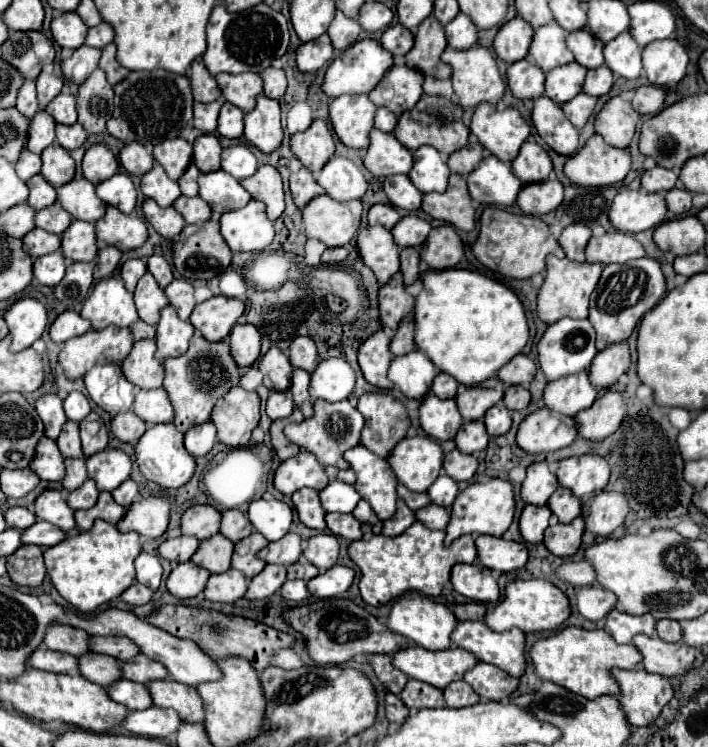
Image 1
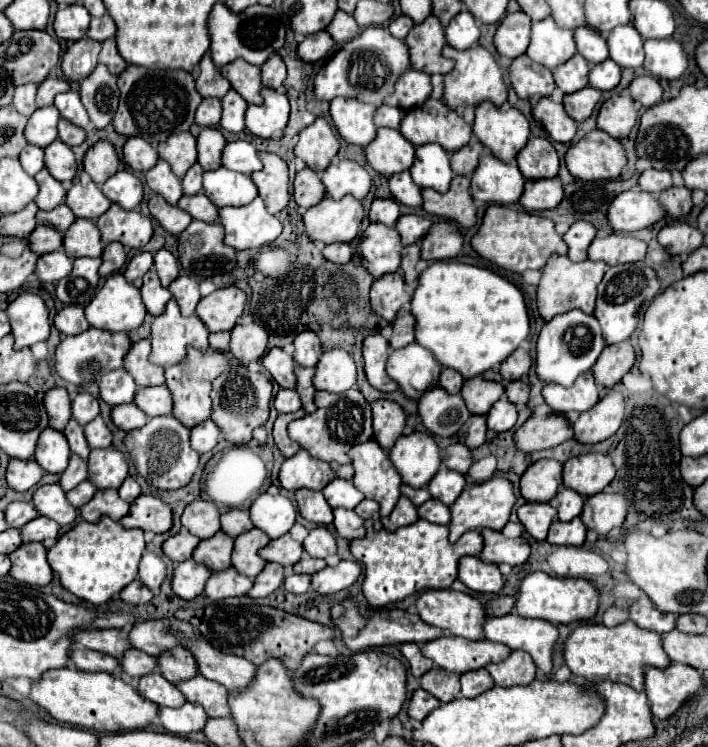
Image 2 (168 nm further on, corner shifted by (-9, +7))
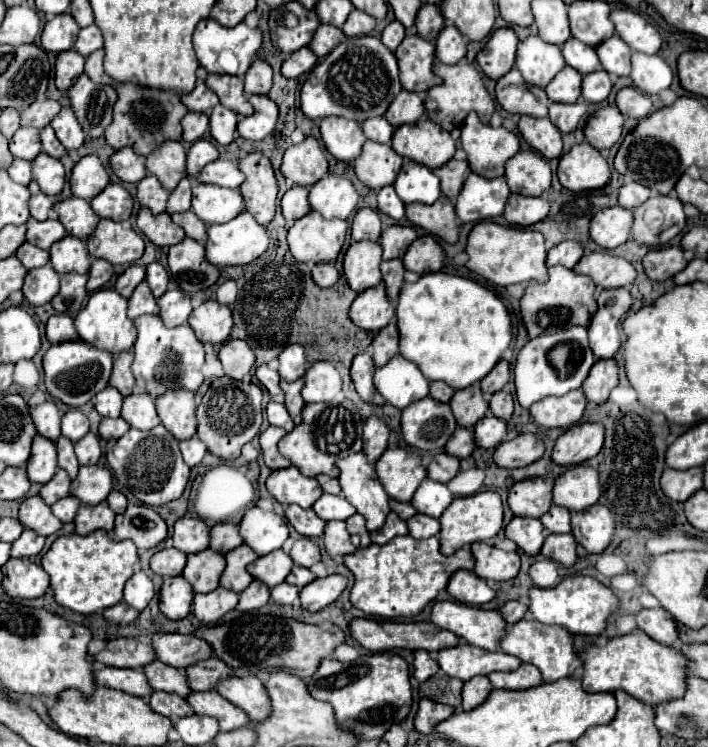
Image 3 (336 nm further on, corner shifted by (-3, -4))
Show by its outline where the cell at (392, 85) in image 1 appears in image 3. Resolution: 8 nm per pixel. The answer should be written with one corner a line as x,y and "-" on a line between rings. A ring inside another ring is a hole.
402,89
400,95
392,101
392,105
386,111
386,119
392,127
400,127
400,125
410,125
416,123
424,113
424,105
422,99
418,97
418,93
406,91

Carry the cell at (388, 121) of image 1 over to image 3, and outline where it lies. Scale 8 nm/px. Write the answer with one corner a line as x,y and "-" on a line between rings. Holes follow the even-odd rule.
374,117
374,119
366,119
362,123
362,131
364,135
370,139
370,141
376,141
376,143
390,143
392,139
392,125
384,119
384,117

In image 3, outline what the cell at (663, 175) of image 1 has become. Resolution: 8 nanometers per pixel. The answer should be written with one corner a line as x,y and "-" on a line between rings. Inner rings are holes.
626,183
620,187
618,193
618,205
624,209
634,209
642,205
650,197
650,189
640,183

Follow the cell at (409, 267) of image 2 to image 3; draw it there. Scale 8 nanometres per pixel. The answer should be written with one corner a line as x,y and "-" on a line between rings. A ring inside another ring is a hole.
390,259
390,261
382,261
380,265
382,271
382,281
386,285
386,293
390,303
398,303
398,291
404,283
404,265
400,259

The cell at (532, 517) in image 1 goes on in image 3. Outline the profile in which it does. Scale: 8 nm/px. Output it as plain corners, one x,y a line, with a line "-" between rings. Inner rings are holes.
514,517
508,527
504,529
504,535
512,539
524,553
538,555
544,543
542,535
542,523
540,519
528,519
528,517

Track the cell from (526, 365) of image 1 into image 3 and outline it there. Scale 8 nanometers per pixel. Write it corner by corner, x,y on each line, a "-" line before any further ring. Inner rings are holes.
500,359
494,367
494,371
490,371
490,375
486,375
480,385
482,385
482,393
486,399
490,399
490,395
494,395
496,391
500,391
510,379
510,365
506,359

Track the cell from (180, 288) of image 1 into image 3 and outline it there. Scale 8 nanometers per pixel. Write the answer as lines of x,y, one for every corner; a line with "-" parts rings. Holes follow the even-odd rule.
174,289
174,291
166,291
160,299
158,299
158,317
162,319
162,323
166,323
166,327
178,327
184,325
192,313
192,305
190,305
190,297
188,293

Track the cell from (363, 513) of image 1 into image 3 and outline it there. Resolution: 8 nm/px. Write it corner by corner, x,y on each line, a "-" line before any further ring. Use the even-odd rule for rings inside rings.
352,515
348,521
346,521
346,529
348,533
356,533
360,535
360,545
362,547
368,547
370,545
370,537
368,537
368,529
366,529
366,519
362,515

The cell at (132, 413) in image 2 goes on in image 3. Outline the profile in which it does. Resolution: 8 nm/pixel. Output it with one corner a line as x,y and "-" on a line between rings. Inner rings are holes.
118,417
118,419
102,419
100,421
100,437
102,439
120,439
128,431
128,423

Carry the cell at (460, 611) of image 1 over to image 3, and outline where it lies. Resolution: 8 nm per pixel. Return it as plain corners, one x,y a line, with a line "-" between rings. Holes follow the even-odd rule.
508,601
504,607
500,607
500,613
504,615
504,619
508,623
518,623
520,619
524,619
528,615
528,607
520,601

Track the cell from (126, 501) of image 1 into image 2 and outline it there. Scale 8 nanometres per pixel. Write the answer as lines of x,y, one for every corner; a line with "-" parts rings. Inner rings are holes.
128,476
128,478
124,480
124,484
120,486
118,492
120,492
120,498
122,498
122,500
126,500
126,502
134,502
134,500
140,496
142,490
140,490
140,484
138,484
132,476

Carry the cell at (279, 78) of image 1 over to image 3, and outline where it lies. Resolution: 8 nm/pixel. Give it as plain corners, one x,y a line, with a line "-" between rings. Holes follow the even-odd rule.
254,59
254,63
250,65
250,71
246,71
244,77
244,91
246,95
266,95
272,87
272,67
262,61
262,59

